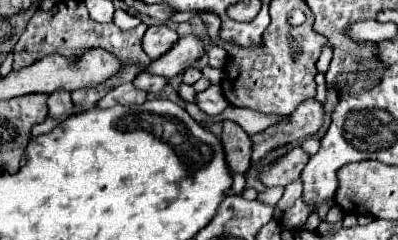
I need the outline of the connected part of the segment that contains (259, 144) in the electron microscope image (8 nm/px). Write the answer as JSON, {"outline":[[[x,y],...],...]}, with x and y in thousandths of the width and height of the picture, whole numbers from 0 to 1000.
{"outline":[[[791,404],[766,413],[706,513],[691,513],[691,521],[671,529],[666,546],[631,571],[631,588],[636,588],[631,679],[636,688],[651,679],[676,629],[686,629],[696,613],[711,613],[731,588],[751,588],[761,571],[796,554],[812,521],[812,488],[817,488],[817,438]]]}

